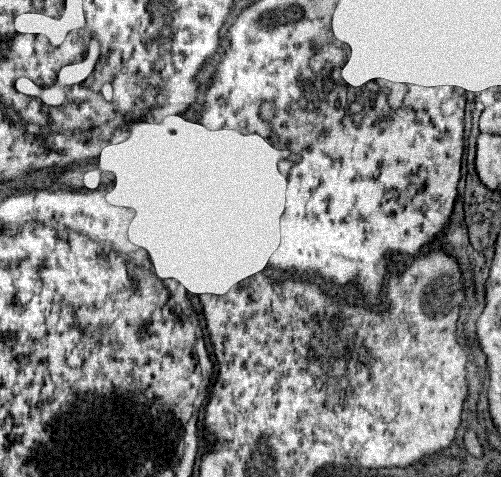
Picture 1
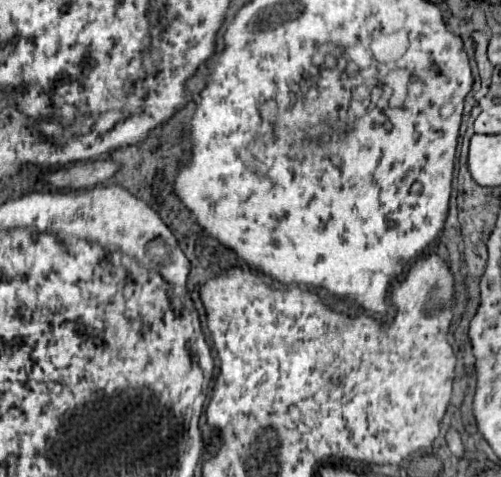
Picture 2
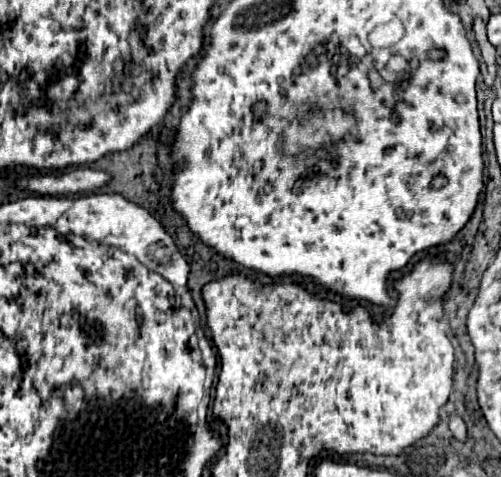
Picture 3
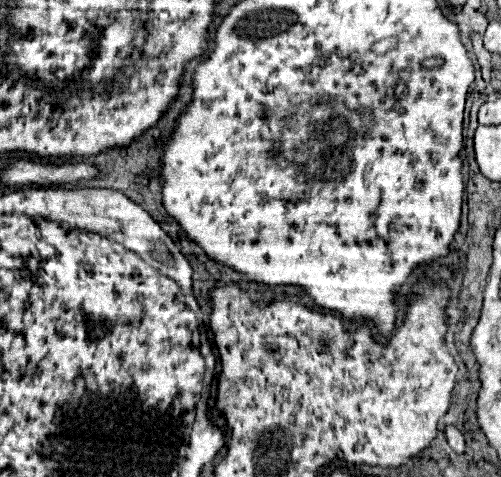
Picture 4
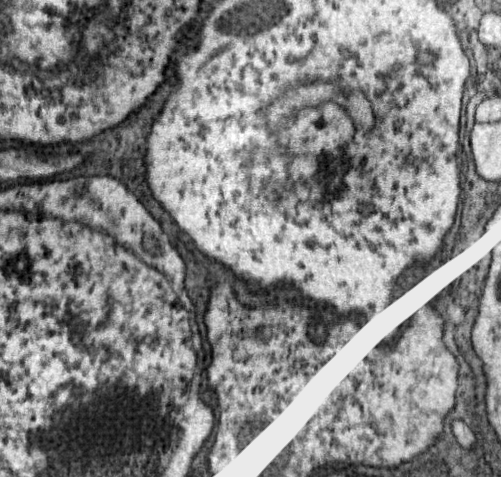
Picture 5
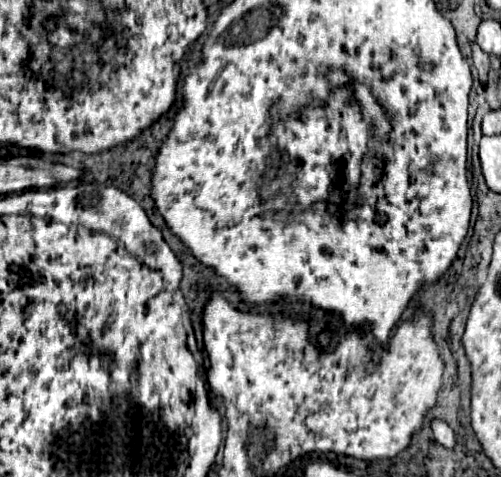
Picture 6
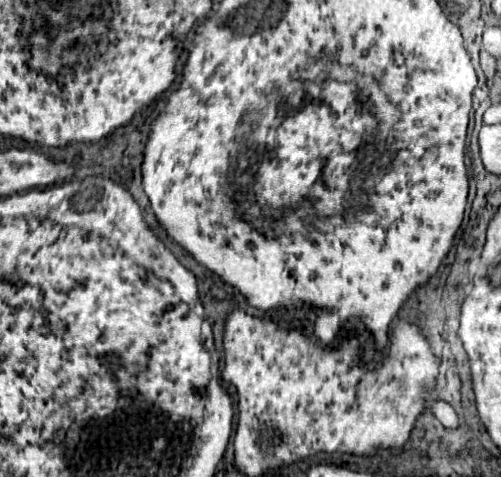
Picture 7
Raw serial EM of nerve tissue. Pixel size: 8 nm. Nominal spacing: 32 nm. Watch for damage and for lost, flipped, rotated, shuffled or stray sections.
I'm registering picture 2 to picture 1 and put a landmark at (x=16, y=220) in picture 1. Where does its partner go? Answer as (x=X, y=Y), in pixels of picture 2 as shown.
(x=18, y=228)

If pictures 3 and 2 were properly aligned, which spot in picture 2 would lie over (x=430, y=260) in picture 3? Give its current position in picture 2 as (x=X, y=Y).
(x=424, y=269)

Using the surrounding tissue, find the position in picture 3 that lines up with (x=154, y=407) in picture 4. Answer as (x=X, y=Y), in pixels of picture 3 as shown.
(x=158, y=413)

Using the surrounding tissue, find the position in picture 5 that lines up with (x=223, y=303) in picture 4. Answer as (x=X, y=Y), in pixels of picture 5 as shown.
(x=216, y=299)

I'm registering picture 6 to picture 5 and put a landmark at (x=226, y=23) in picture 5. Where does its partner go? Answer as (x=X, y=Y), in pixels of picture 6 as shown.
(x=234, y=34)

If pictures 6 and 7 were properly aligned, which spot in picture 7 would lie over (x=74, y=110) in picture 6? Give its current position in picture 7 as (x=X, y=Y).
(x=72, y=104)

